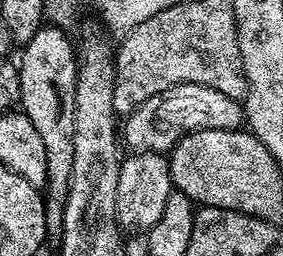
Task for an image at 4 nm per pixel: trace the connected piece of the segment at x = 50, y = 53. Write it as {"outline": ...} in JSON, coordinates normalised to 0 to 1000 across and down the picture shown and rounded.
{"outline":[[[184,90],[145,102],[110,156],[85,164],[88,211],[67,250],[74,309],[71,422],[138,512],[163,574],[166,781],[159,789],[159,887],[187,934],[216,922],[216,844],[230,824],[230,766],[244,758],[244,703],[265,605],[265,340],[279,207],[265,160],[240,145],[226,109]]]}

